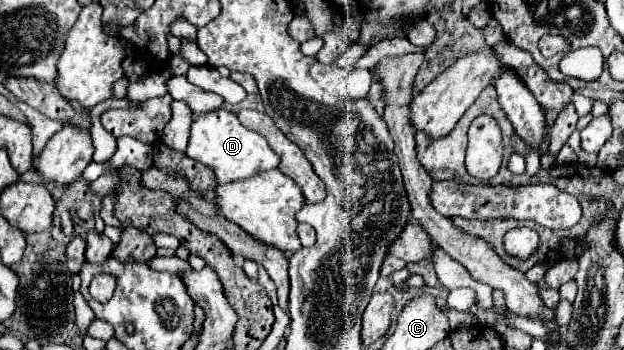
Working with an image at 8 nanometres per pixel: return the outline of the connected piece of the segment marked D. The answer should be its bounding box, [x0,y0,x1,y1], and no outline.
[187,109,281,183]

